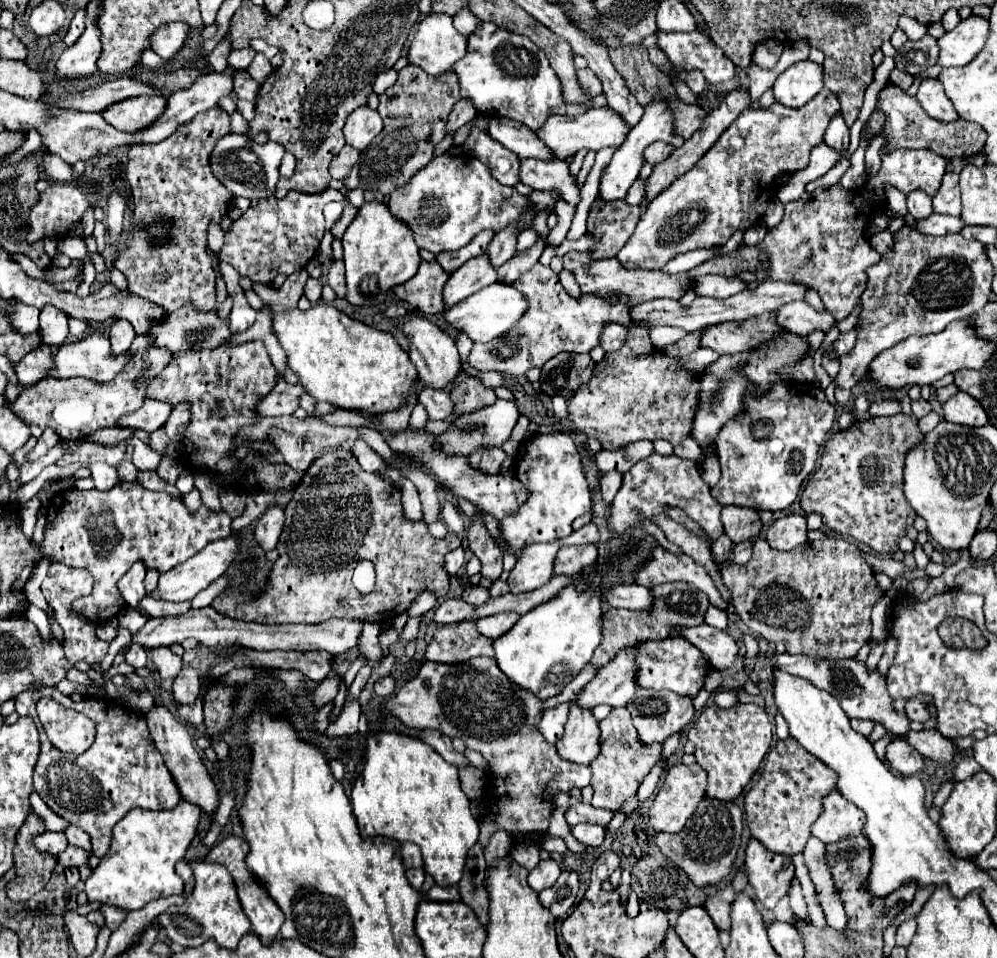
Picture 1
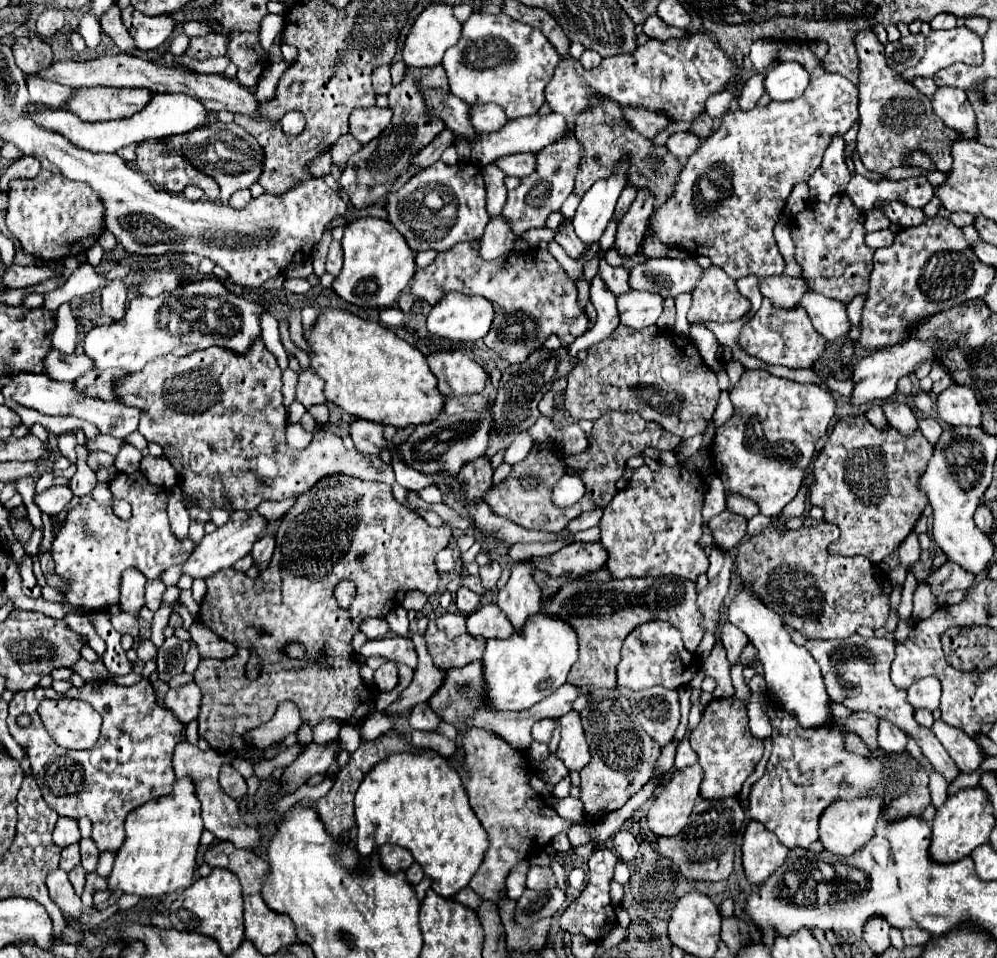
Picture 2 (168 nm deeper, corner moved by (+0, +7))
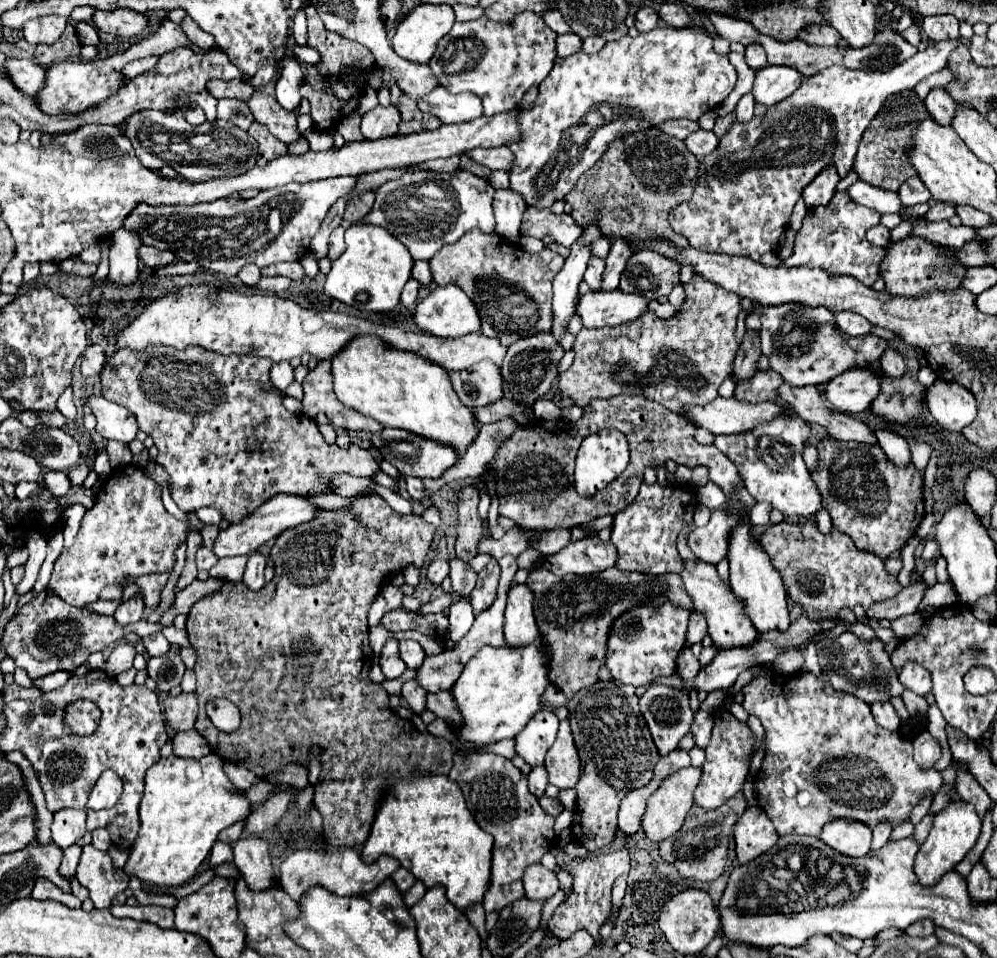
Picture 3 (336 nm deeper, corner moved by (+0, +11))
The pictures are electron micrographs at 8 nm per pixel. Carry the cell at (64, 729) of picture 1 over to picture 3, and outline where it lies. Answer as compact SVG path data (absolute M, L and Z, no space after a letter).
M76 701L66 709L66 725L70 725L78 735L92 735L98 725L98 707L92 701Z

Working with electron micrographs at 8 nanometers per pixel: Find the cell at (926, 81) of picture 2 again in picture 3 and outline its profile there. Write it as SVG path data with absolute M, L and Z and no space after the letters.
M932 89L926 97L926 109L936 119L936 123L950 127L956 115L956 101L944 89Z

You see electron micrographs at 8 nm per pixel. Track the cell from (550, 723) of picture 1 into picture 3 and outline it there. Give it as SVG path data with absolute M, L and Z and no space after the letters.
M540 709L538 715L526 725L524 731L516 735L516 753L530 765L530 769L544 765L546 751L556 739L558 719L552 711Z

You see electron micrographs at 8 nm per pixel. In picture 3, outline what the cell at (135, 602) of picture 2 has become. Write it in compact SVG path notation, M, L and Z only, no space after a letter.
M140 597L136 599L130 599L126 603L122 603L116 613L114 613L114 619L118 621L118 625L128 625L128 623L136 623L142 619L142 613L144 613L144 601Z

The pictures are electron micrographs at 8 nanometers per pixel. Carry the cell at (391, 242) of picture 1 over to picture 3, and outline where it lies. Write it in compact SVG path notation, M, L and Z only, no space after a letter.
M356 223L346 231L346 251L332 261L332 269L326 275L324 293L360 311L394 311L400 303L400 293L410 279L412 259L406 247L398 243L386 229Z

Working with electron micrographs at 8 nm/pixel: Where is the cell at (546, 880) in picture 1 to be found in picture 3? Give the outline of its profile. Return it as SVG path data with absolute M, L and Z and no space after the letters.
M530 865L524 873L524 889L528 899L546 901L558 891L556 873L542 865Z

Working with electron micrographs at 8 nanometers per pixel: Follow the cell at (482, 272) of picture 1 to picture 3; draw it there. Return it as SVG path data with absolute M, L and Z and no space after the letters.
M498 189L494 193L494 217L496 217L496 233L504 239L516 241L520 235L522 213L526 211L526 201L508 189Z

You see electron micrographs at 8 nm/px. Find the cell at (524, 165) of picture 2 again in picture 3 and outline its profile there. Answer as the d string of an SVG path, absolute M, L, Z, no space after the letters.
M492 147L492 149L474 149L474 151L466 151L466 157L470 157L472 161L486 165L488 169L504 169L508 171L510 165L514 163L514 155L512 151L508 151L508 147Z

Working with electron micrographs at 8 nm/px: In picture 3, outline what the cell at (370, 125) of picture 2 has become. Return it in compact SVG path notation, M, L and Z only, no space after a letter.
M378 105L376 109L368 111L362 117L362 135L366 139L380 139L380 137L392 137L398 133L400 125L400 111L394 105L382 107Z

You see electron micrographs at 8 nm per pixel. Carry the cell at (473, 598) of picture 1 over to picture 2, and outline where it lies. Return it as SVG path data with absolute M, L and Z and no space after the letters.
M460 587L456 591L456 607L458 607L460 613L470 615L478 605L480 605L480 595L476 595L474 591L470 591L468 587Z

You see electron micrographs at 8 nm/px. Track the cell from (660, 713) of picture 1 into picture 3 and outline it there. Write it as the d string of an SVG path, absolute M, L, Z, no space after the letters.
M652 685L644 693L640 697L640 711L660 755L672 753L694 721L690 697L666 685Z

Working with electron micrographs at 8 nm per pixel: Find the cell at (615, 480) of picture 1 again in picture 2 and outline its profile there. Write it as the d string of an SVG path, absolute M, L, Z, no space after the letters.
M596 507L596 509L592 509L592 511L588 511L588 513L582 513L580 517L576 517L576 519L566 527L566 531L574 533L574 531L582 531L582 529L596 527L596 525L600 523L600 519L602 519L602 513L604 513L604 507Z

